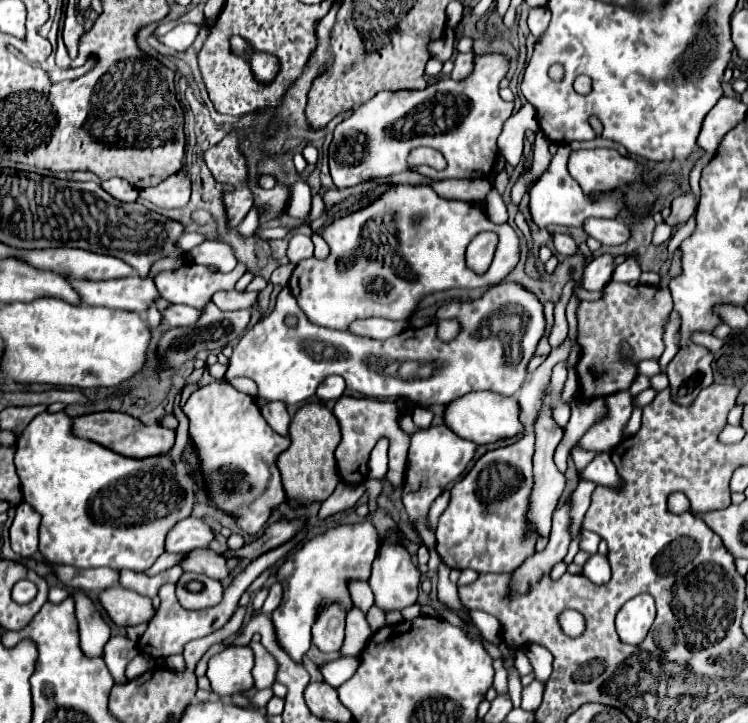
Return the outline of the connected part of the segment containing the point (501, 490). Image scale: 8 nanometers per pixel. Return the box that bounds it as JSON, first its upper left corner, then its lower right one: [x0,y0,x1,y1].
[436,337,572,573]

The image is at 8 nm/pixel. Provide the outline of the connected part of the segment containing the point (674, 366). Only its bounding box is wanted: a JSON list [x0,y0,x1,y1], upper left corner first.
[666,345,714,405]

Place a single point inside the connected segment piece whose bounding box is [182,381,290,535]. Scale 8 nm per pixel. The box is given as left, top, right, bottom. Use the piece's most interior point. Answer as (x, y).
(238, 449)

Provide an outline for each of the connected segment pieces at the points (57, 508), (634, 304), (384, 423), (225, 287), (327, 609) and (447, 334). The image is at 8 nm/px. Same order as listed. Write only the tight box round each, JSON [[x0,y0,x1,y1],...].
[[14,411,196,571],[576,281,672,397],[334,395,410,489],[154,261,246,309],[312,603,346,653],[438,319,462,341]]

